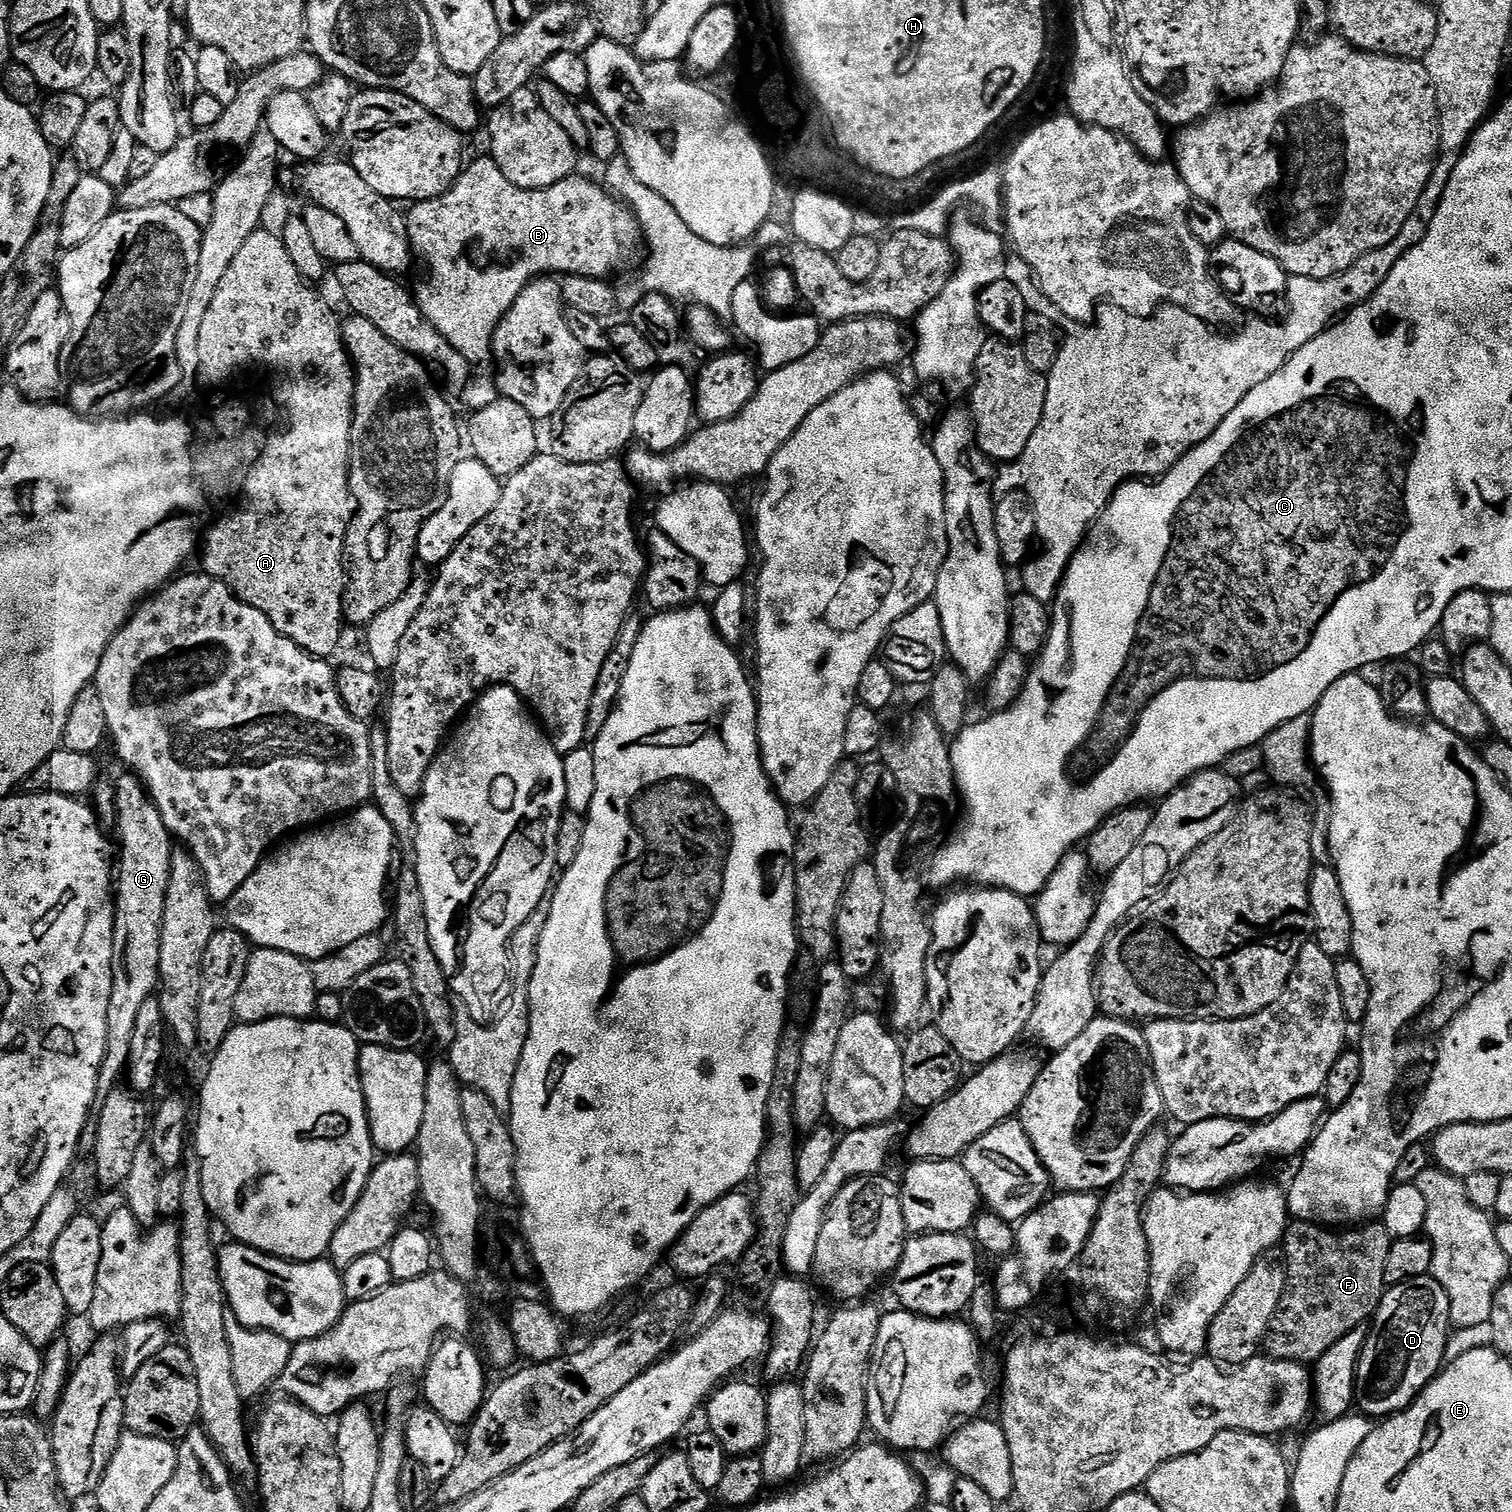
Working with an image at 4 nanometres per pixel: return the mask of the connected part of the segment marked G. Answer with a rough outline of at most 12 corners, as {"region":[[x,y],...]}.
{"region":[[115,781],[122,846],[106,1054],[118,1087],[157,995],[174,842],[143,784]]}

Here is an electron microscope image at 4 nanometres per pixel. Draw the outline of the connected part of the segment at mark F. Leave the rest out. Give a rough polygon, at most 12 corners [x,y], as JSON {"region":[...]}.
{"region":[[1289,1223],[1264,1335],[1315,1365],[1384,1297],[1383,1223]]}

